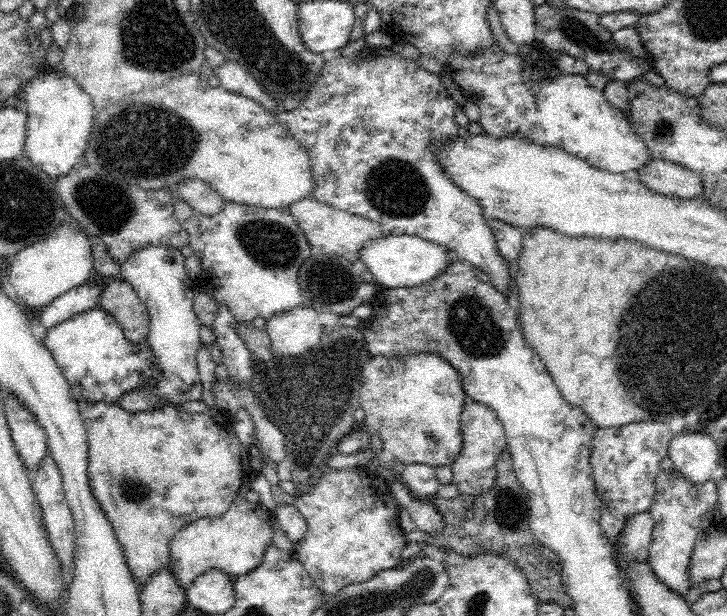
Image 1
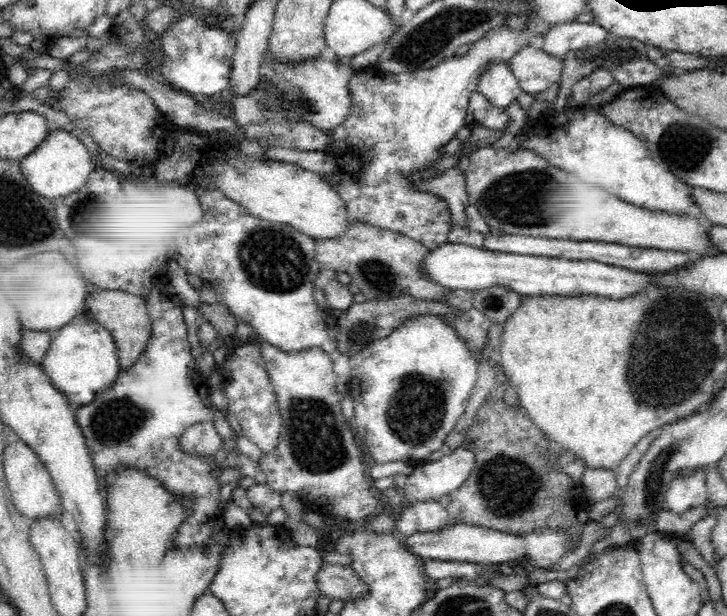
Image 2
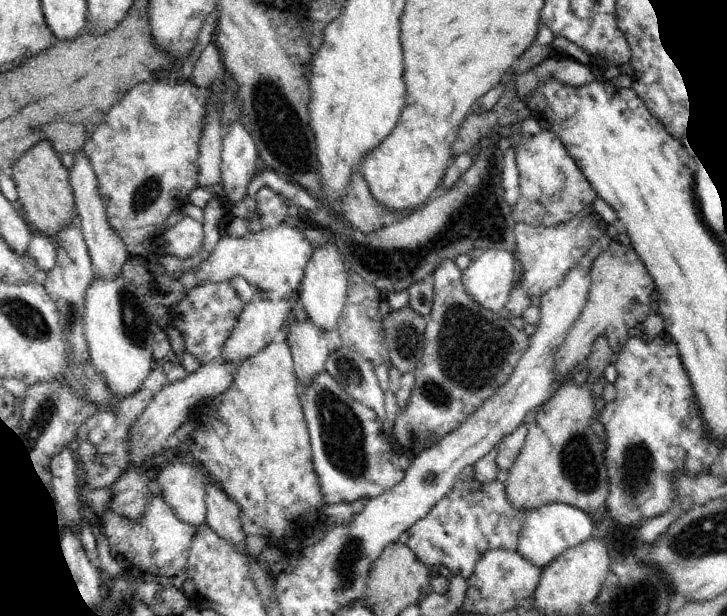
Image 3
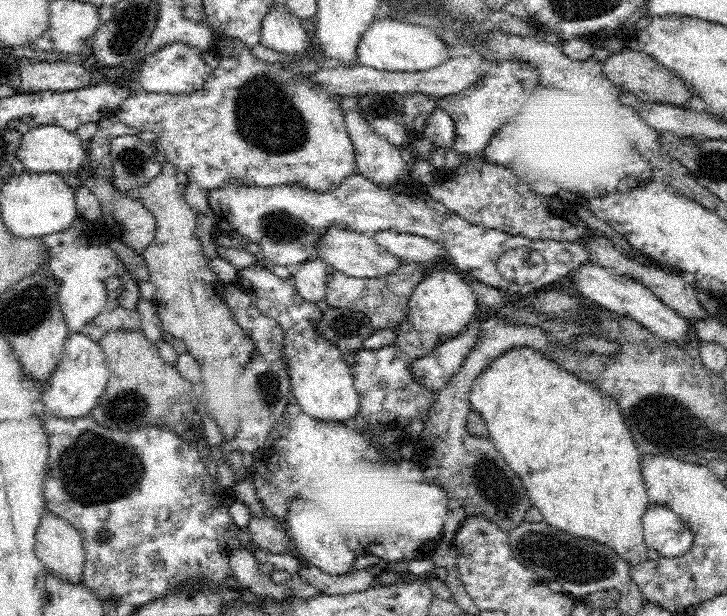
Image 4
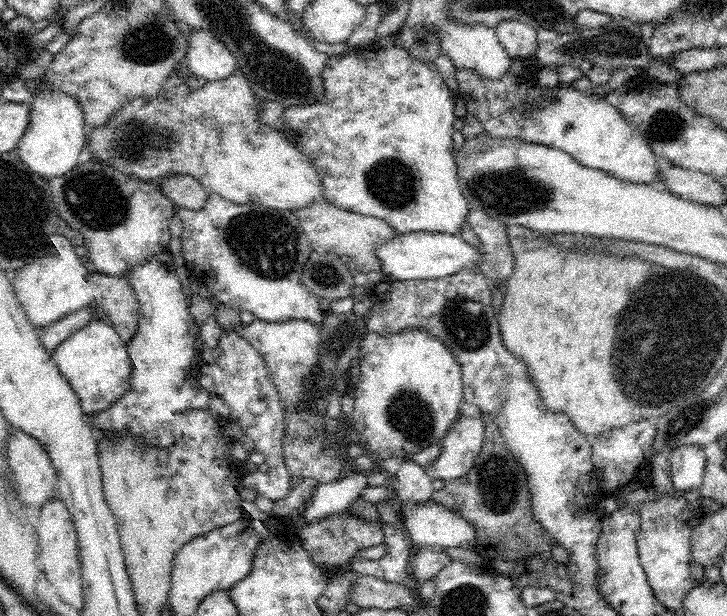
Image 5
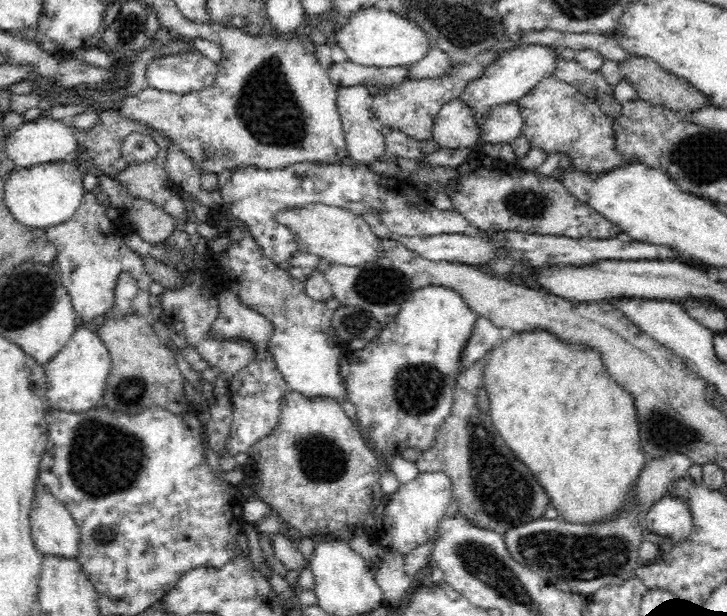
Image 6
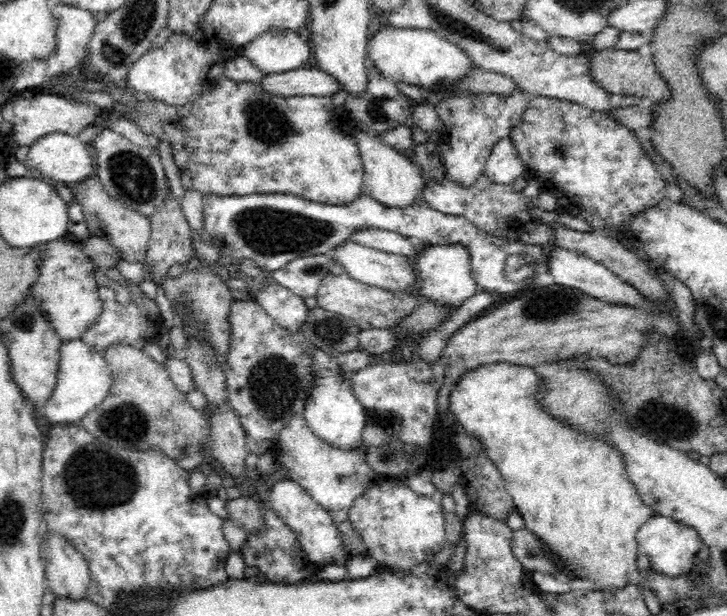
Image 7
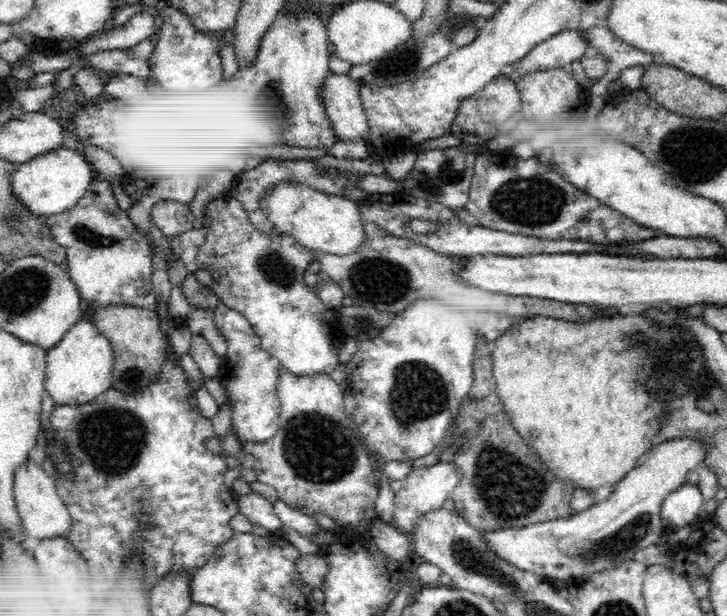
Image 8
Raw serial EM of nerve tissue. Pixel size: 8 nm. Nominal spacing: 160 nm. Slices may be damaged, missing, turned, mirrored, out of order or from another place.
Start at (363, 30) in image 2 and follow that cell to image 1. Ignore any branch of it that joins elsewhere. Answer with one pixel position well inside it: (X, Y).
(326, 25)

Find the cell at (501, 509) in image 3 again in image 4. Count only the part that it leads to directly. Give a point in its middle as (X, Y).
(113, 317)

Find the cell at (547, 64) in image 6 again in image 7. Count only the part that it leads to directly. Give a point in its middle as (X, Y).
(471, 124)

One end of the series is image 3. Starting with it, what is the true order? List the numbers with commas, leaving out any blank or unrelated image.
3, 7, 4, 6, 8, 2, 5, 1

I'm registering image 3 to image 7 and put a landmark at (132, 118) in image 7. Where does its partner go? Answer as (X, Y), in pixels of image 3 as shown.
(290, 598)

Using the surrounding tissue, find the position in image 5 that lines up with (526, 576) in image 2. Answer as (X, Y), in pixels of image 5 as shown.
(519, 567)

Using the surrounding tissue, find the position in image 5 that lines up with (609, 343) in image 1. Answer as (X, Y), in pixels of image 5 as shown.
(602, 334)

